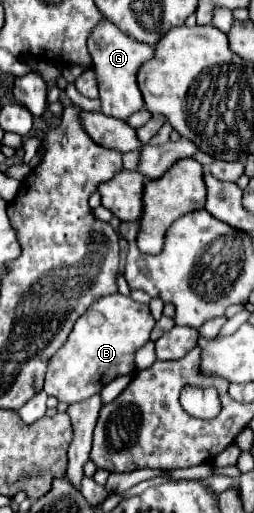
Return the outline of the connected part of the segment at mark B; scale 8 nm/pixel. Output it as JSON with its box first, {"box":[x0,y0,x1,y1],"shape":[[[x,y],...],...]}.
{"box":[43,293,155,403],"shape":[[[113,293],[101,297],[81,315],[67,339],[67,345],[55,353],[47,365],[43,391],[65,403],[79,403],[99,393],[117,375],[133,375],[135,351],[149,341],[149,333],[155,325],[149,307],[131,301],[131,297]]]}

